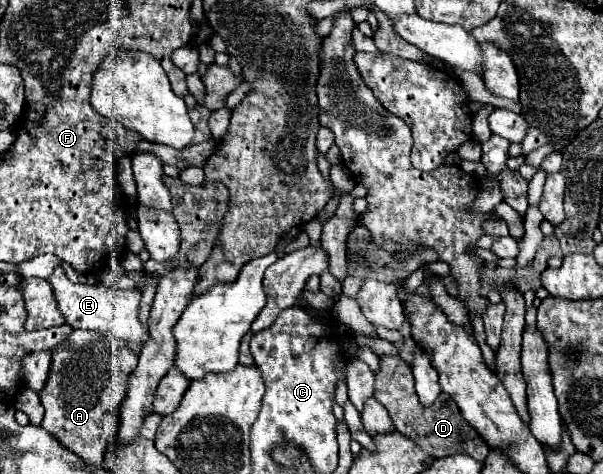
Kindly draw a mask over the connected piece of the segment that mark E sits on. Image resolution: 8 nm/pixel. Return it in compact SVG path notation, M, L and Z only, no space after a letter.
M60 265L54 267L50 277L46 279L54 291L54 299L58 303L58 311L64 315L66 325L72 329L94 329L100 333L110 331L122 341L130 345L144 345L148 337L148 329L138 319L138 291L112 291L102 283L96 285L76 285L66 279Z

